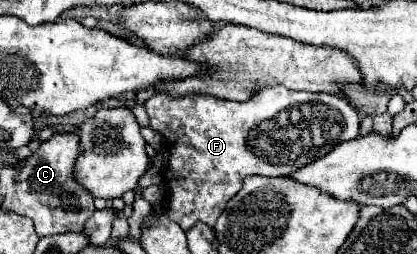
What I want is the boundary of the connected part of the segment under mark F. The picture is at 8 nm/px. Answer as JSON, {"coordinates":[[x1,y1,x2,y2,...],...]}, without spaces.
{"coordinates":[[258,86,246,102,220,100,202,94,172,98,158,92,148,98,144,106,150,116,150,128,158,130,168,144,170,160,164,168,164,176,168,180,168,216,184,232,188,232,196,222,204,222,214,228,224,204,242,188,242,180,246,176,288,176,296,168,326,156,336,144,354,140,360,124,360,116,348,100,324,92,294,92,284,86]]}

